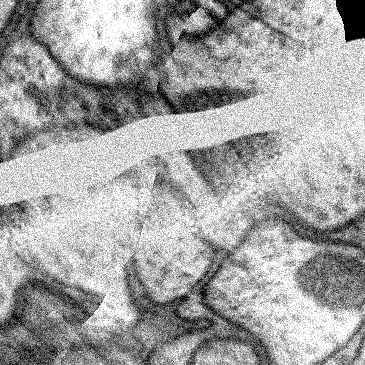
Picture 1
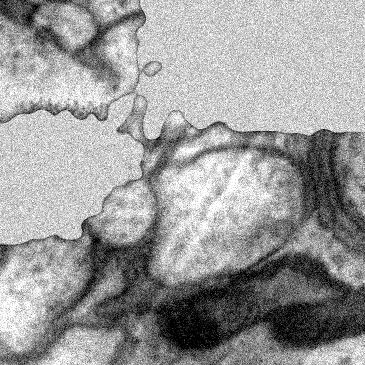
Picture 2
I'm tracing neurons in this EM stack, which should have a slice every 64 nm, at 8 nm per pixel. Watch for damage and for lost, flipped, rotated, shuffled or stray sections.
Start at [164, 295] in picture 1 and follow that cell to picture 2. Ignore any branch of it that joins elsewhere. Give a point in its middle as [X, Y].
[117, 208]

